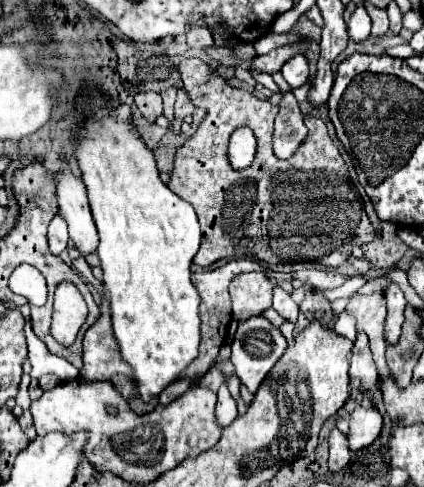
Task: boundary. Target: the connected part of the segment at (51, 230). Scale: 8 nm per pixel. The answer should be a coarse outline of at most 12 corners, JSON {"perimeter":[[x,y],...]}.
{"perimeter":[[60,215],[48,225],[52,255],[60,255],[68,245],[68,229]]}

